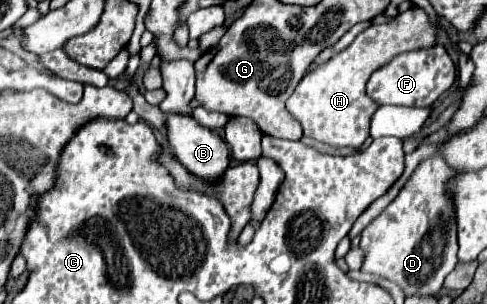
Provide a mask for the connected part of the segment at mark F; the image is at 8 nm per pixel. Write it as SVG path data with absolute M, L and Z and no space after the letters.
M443 45L425 47L419 51L407 51L397 55L387 63L387 67L379 67L367 81L367 95L375 99L379 105L403 105L403 107L427 107L439 99L457 79L457 67L449 57Z

